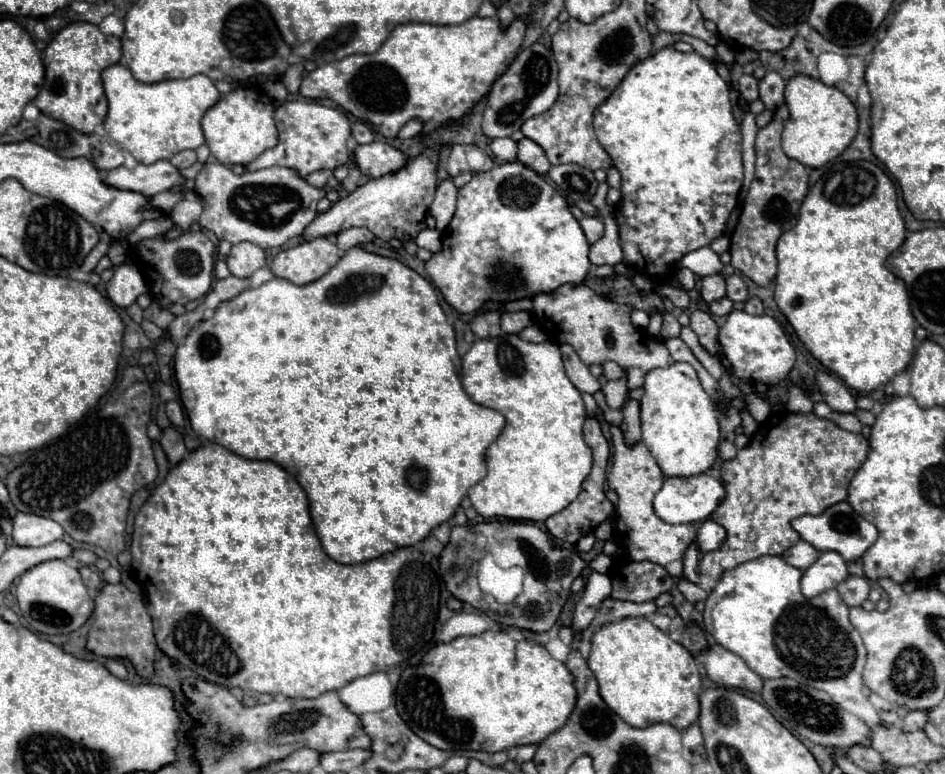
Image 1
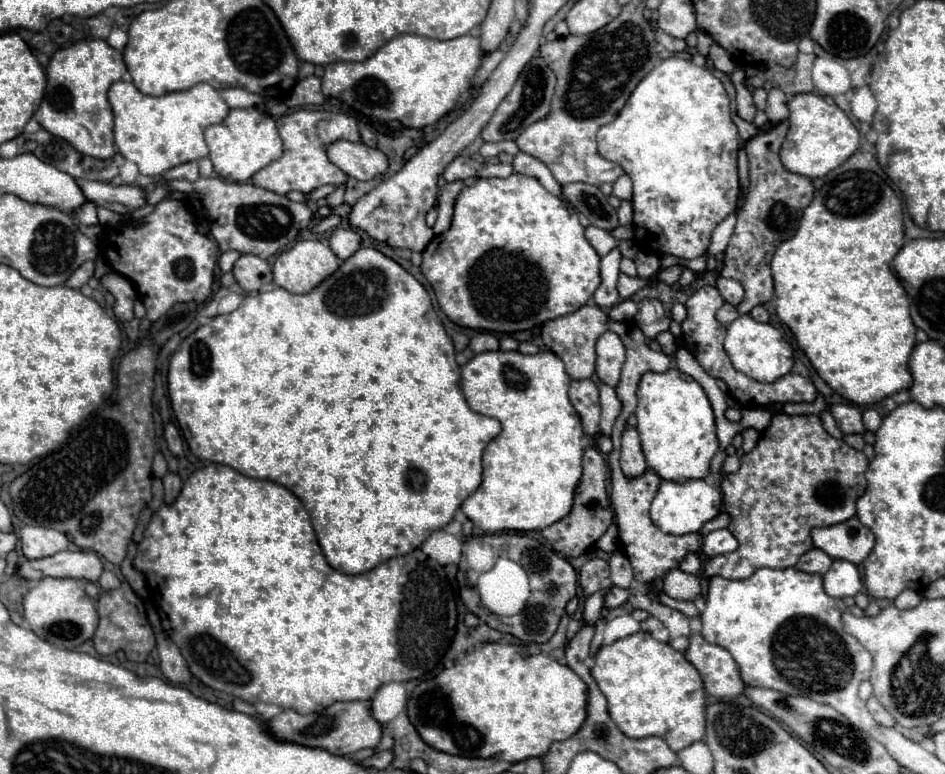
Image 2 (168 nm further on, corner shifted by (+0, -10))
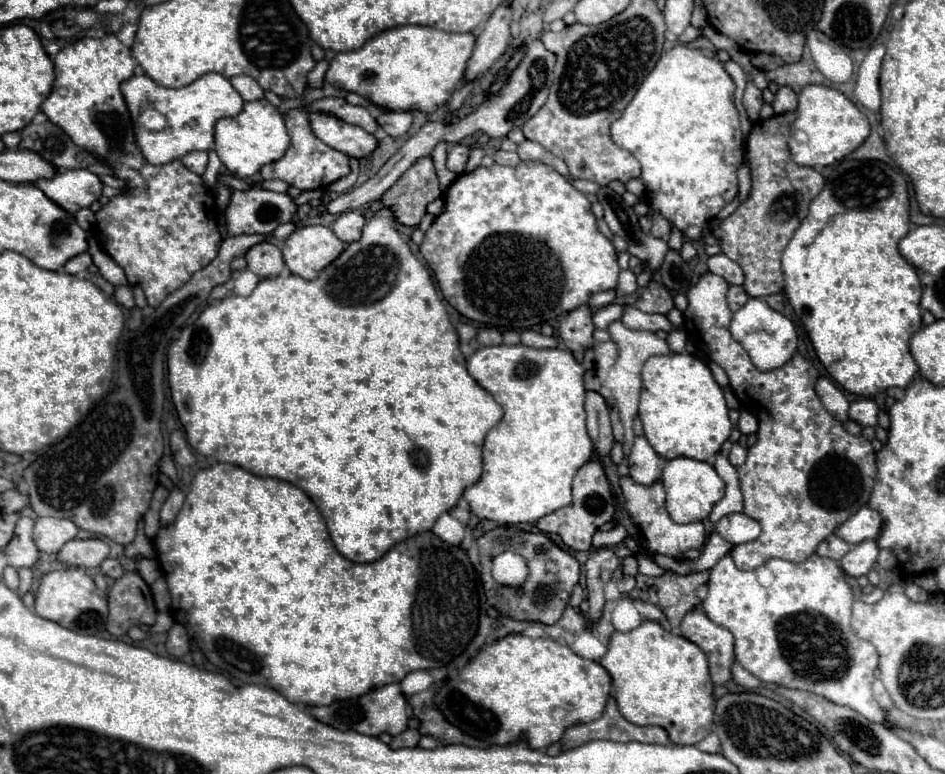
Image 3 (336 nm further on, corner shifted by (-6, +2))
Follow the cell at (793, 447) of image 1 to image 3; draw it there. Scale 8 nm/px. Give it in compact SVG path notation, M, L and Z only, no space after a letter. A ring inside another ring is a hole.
M714 273L702 275L700 281L686 293L688 309L684 311L684 329L692 345L726 371L736 399L758 419L758 441L754 447L748 449L748 461L742 467L738 467L738 475L740 489L744 495L744 513L762 523L762 535L752 543L736 545L730 555L734 557L738 569L756 569L774 557L792 563L802 563L816 551L818 543L822 543L846 519L850 519L858 509L862 509L868 503L876 479L874 449L866 437L850 435L842 427L842 423L836 421L824 409L818 395L814 393L814 385L820 375L800 353L796 353L784 367L772 371L758 371L754 367L744 347L736 343L728 331L732 311L728 309L726 293L728 283L722 277Z

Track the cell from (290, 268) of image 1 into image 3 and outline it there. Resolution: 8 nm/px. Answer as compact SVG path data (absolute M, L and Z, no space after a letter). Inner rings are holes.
M308 225L296 229L282 247L282 255L290 273L314 279L344 251L344 243L330 227Z

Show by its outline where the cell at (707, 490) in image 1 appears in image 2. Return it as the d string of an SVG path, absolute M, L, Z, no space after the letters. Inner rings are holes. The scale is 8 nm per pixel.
M692 479L684 483L672 483L662 481L652 507L650 507L650 519L654 525L670 535L686 535L686 533L698 533L704 523L714 519L722 509L722 493L718 487L706 483L704 479Z

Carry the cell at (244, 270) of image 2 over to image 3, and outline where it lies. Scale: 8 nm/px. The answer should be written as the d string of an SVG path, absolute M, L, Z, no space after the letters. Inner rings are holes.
M258 243L246 253L248 269L254 271L260 279L274 277L284 271L284 259L276 245L272 243Z

